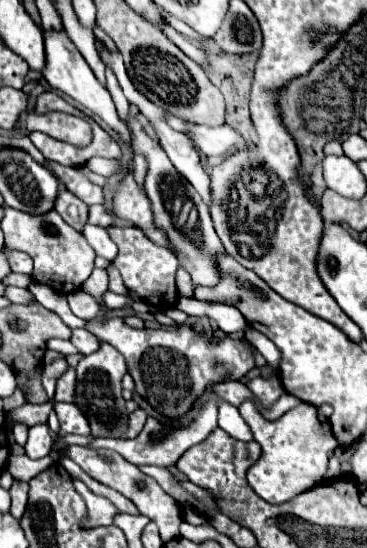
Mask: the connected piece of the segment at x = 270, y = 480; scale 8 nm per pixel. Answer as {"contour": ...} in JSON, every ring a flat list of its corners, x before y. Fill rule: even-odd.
{"contour":[[244,400,240,404,242,418,250,424,254,440,262,448,262,456,254,466,250,466,246,478,250,488,256,490,260,498,270,504,282,504,306,488,312,488,316,480,322,480,328,472,328,456,336,448,336,438,332,434,322,434,318,424,318,412,310,404,298,404,296,416,282,416,280,420,266,420,256,408,254,400]]}

